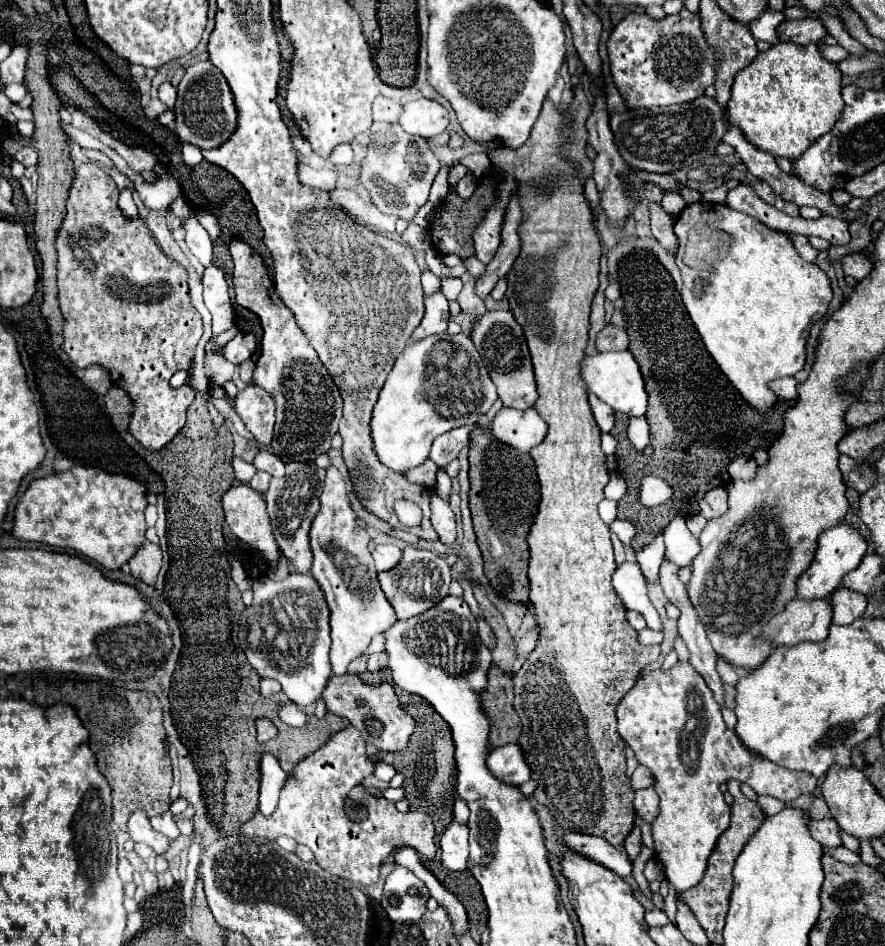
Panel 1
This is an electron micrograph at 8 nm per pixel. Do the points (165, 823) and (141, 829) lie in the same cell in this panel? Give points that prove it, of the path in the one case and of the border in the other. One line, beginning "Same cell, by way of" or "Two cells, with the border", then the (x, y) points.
Two cells, with the border (150, 818), (152, 827), (170, 842)

